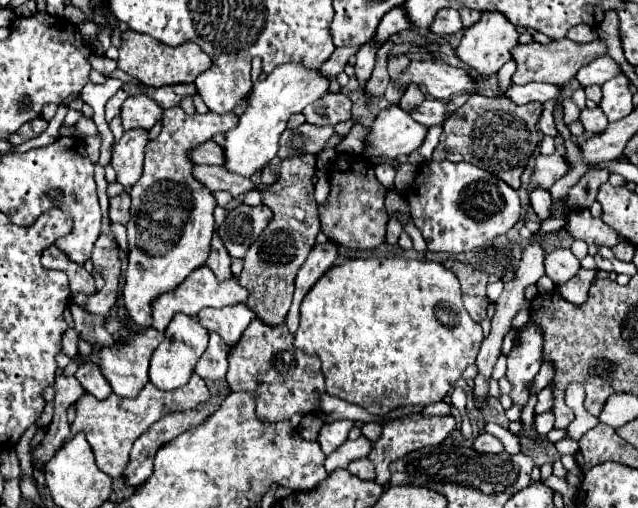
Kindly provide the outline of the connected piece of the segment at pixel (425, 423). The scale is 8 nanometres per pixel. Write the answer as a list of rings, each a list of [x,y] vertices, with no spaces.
[[[410,414],[410,416],[400,416],[396,420],[390,420],[382,426],[382,434],[376,440],[372,452],[370,452],[370,460],[376,466],[376,482],[380,486],[388,486],[390,480],[390,472],[388,466],[390,462],[402,458],[404,454],[418,450],[422,446],[436,446],[442,444],[452,432],[456,430],[456,420],[452,416],[424,416],[424,414]]]

